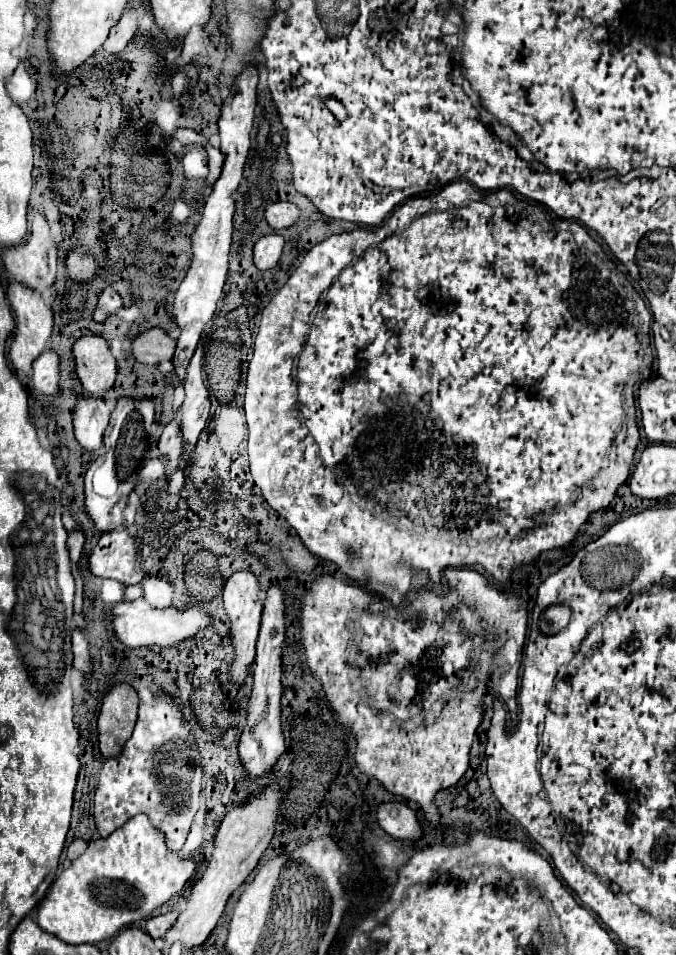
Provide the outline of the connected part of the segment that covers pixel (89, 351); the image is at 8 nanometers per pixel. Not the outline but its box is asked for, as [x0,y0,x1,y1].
[73,336,115,394]

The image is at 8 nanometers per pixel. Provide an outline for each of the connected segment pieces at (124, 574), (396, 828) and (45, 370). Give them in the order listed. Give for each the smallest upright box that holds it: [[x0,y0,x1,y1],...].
[[89,528,145,584],[377,802,423,840],[31,350,61,396]]

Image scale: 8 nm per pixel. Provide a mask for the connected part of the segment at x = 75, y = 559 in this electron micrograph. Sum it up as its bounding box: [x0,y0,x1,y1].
[67,530,85,564]

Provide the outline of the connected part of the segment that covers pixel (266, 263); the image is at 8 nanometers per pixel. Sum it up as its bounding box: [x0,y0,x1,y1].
[253,234,285,270]

